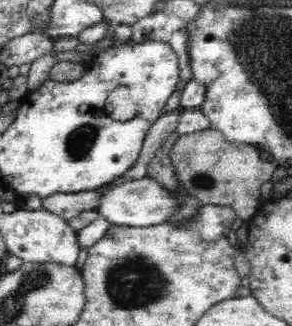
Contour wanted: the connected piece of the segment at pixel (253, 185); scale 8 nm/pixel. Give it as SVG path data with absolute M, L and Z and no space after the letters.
M204 129L200 133L190 133L190 135L180 135L178 141L174 143L172 151L170 151L170 161L176 173L176 179L180 183L180 187L194 195L202 205L224 205L224 207L232 207L240 219L250 221L258 209L262 207L262 203L258 201L260 195L260 187L272 179L272 173L276 171L276 165L262 161L260 159L260 149L252 147L252 145L230 145L226 141L226 137L220 131L214 129Z

